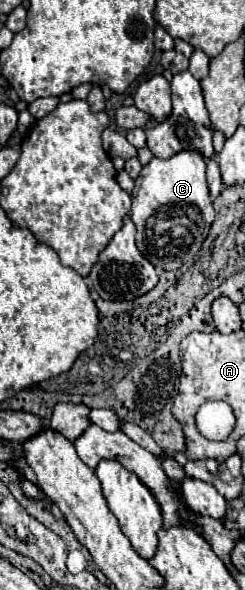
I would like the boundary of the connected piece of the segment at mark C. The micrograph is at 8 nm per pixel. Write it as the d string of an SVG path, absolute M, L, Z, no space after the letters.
M190 149L178 151L170 159L152 157L134 181L130 217L138 229L136 245L154 267L176 271L194 259L214 221L212 199L206 185L206 157Z

